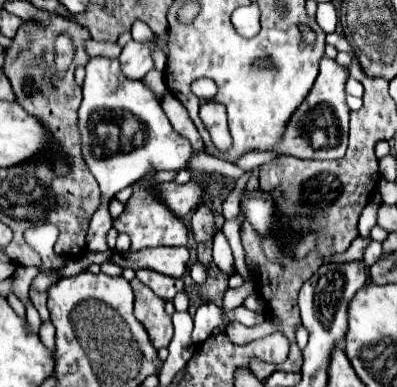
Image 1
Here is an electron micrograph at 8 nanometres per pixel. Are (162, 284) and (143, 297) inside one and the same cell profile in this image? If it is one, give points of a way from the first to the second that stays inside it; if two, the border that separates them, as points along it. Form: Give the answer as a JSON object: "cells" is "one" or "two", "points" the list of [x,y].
{"cells":"two","points":[[135,276],[144,285],[150,287],[156,295],[159,295],[167,302]]}

